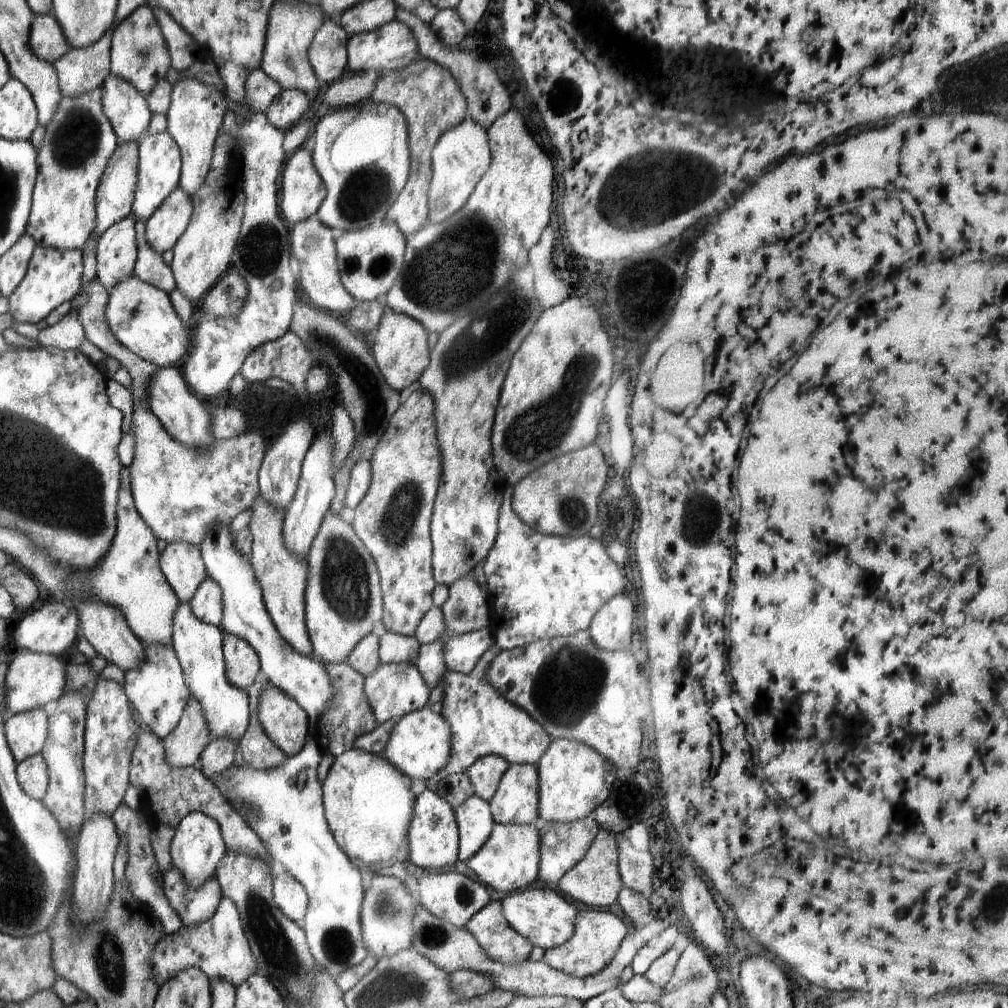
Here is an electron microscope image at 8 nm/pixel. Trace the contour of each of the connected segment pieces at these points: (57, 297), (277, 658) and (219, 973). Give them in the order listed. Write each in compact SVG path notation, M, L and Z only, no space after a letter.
M37 244L33 259L29 263L29 271L24 281L11 296L8 296L8 313L12 314L12 320L16 323L38 324L49 317L58 306L64 302L72 302L81 293L84 278L84 256L81 250L60 250L60 248L44 247Z
M216 524L206 532L200 542L201 558L205 565L207 577L212 578L222 590L223 618L220 628L227 634L242 638L259 657L259 665L270 683L286 692L286 696L294 698L308 716L309 734L315 729L314 724L326 712L326 704L332 700L334 690L324 665L313 657L307 657L292 648L280 636L272 623L262 597L262 588L258 585L256 574L252 570L250 558L242 556L236 550L234 538L230 534L230 526Z
M221 896L217 911L210 920L166 934L156 946L152 957L152 968L159 986L162 986L170 976L178 974L180 970L189 969L190 966L202 970L209 980L224 978L230 984L234 984L235 988L250 974L256 972L256 960L244 934L238 908L230 898Z

